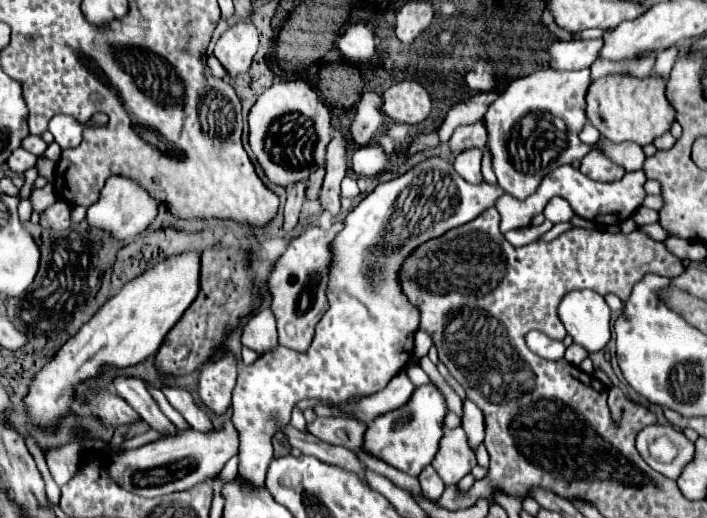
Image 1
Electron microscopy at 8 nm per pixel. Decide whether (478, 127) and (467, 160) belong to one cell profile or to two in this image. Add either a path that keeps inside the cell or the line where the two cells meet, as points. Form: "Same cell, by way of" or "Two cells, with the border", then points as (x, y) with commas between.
Two cells, with the border (453, 156), (455, 154), (461, 153), (462, 151), (465, 151), (466, 149), (471, 149), (474, 147), (484, 149)

